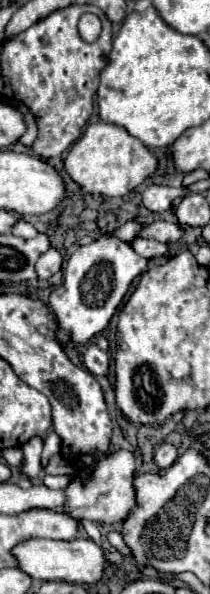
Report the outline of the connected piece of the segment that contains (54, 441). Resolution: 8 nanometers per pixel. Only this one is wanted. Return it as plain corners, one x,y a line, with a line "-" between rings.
50,431
46,437
44,437
44,451
42,451
42,466
45,467
48,464
48,459
56,453
62,451
62,439

